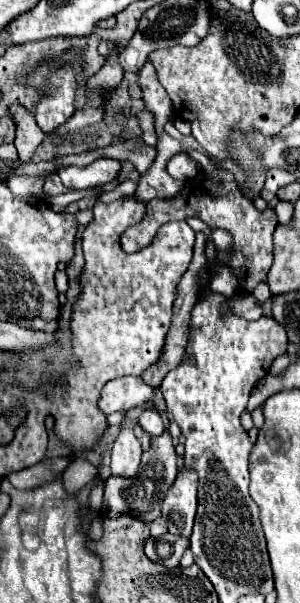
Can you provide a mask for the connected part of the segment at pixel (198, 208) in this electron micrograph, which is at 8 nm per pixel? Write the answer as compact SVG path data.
M216 164L216 170L218 170L218 178L214 178L206 172L200 172L194 176L194 180L184 182L178 196L150 200L146 204L144 218L138 224L124 230L124 234L120 236L120 244L122 244L122 250L126 254L132 254L132 252L142 250L146 244L150 244L162 224L174 222L174 220L200 218L210 228L220 228L220 230L226 230L232 234L230 254L216 250L216 258L220 264L228 266L234 272L242 292L252 292L260 282L266 280L266 274L272 266L272 234L278 226L278 218L276 218L276 212L272 208L256 210L252 206L252 202L240 194L234 174L226 172L218 164Z

